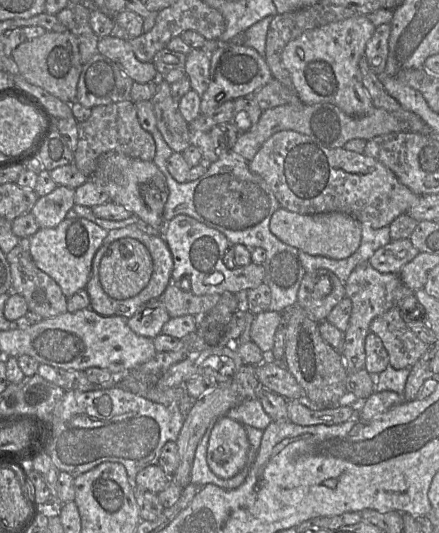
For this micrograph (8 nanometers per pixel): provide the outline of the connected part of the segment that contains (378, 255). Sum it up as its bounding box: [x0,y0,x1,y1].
[368,240,420,274]

